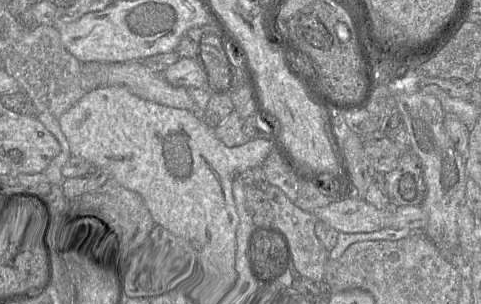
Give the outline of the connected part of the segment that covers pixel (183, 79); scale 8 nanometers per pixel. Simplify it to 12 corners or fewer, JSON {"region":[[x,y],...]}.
{"region":[[179,58],[162,72],[175,87],[207,90],[198,61]]}

